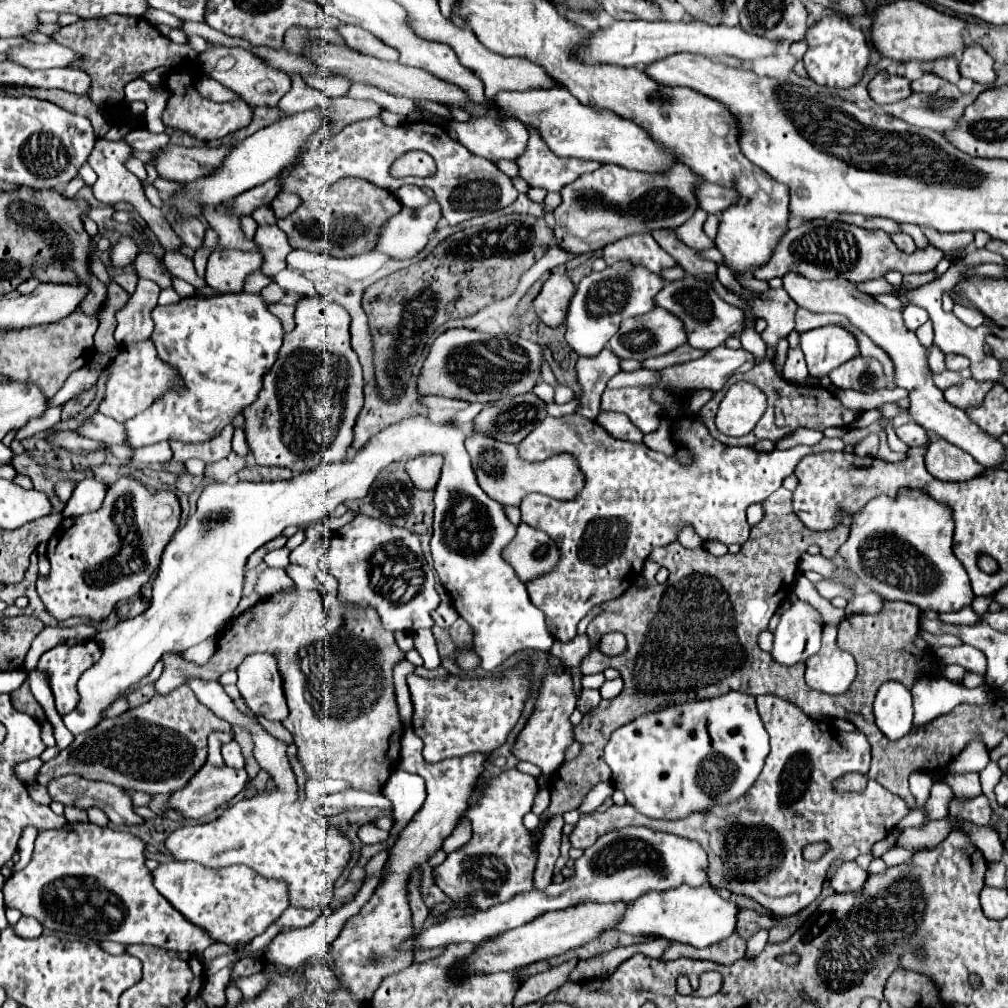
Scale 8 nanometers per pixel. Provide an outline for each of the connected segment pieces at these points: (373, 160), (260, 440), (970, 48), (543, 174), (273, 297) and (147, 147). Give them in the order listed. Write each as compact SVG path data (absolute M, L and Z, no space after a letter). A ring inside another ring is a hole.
M370 117L370 119L364 119L364 121L356 121L352 125L348 125L340 135L332 137L332 153L322 153L318 159L316 157L310 157L310 159L304 159L302 165L292 171L292 175L284 181L284 191L292 191L292 193L298 193L304 201L308 197L314 195L314 189L320 189L324 185L330 185L330 183L336 183L338 179L344 179L344 177L360 177L360 179L366 179L378 187L384 187L388 191L396 191L398 187L406 185L406 183L412 183L412 185L418 185L418 187L430 187L434 191L434 197L436 201L440 203L442 207L442 217L450 223L450 225L458 225L466 219L472 219L476 217L478 213L490 213L490 211L498 211L498 209L504 209L508 205L512 205L518 197L518 191L514 189L514 183L508 175L504 175L492 161L486 161L474 153L470 153L462 143L454 141L444 127L436 125L436 123L430 123L430 121L416 121L416 123L404 123L400 127L388 127L384 125L378 117ZM408 151L426 151L434 161L436 161L436 173L422 179L422 177L404 177L404 179L396 179L390 175L390 167L392 163L402 157L404 153Z
M304 295L296 301L296 327L284 337L284 345L276 363L264 375L262 391L256 401L246 407L246 441L256 459L256 465L286 467L294 475L312 471L328 461L340 461L346 457L346 449L352 443L352 423L364 403L362 397L362 367L356 353L350 347L350 315L342 305L324 299L322 295Z
M978 43L966 45L962 59L960 59L960 75L968 77L976 83L984 83L984 85L994 83L994 79L996 79L994 61Z
M532 127L528 151L516 159L520 165L520 177L530 183L530 187L544 187L546 191L560 191L568 183L576 181L580 175L596 171L602 163L580 159L580 157L560 157L550 151L542 135Z
M272 281L270 285L266 285L260 293L262 293L262 297L264 297L266 303L280 303L286 297L286 291L276 281Z
M142 127L142 129L136 129L136 131L128 133L128 135L126 135L126 141L128 141L128 143L134 147L134 151L138 151L138 153L154 153L154 151L160 151L162 147L166 147L168 141L170 141L170 137L168 137L166 131L162 131L162 133L152 133L152 131L148 131L146 127Z

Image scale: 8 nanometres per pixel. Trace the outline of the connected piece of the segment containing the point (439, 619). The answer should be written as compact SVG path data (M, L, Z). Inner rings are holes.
M442 603L442 605L436 609L436 615L432 617L438 627L450 627L458 618L459 615L456 609L454 609L450 603Z

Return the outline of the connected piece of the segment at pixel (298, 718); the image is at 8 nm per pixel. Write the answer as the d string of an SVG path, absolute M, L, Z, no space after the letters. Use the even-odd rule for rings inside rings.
M298 589L296 593L278 593L262 599L254 609L234 619L218 641L218 649L208 665L198 667L182 659L182 655L166 655L166 667L156 681L156 693L170 693L190 679L218 681L222 673L238 669L242 659L252 653L270 653L278 661L278 669L284 679L284 695L288 701L288 717L282 725L292 733L298 747L298 761L306 777L312 779L346 779L350 785L366 785L366 791L378 795L392 769L398 765L402 723L396 707L396 693L392 683L392 669L404 659L404 651L396 645L394 633L386 631L380 623L380 615L372 607L358 607L354 603L338 603L330 611L324 611L322 595L318 591ZM334 639L338 639L334 647Z

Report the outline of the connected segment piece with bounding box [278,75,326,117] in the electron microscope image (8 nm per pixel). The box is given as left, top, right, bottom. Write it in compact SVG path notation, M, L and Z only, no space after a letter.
M292 75L292 89L280 99L278 109L290 117L296 113L304 113L308 109L314 109L316 105L320 105L324 101L324 93L318 89L308 87L298 75Z

